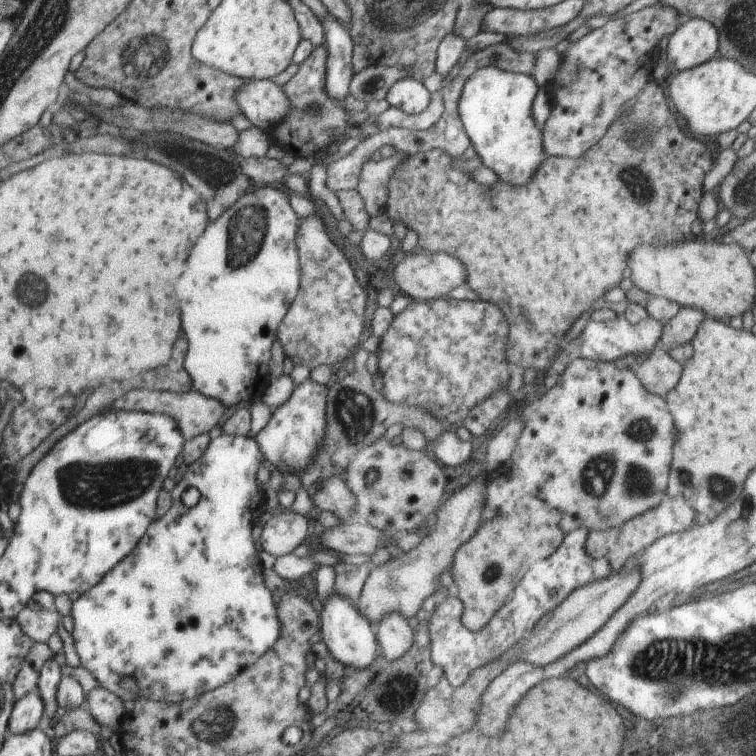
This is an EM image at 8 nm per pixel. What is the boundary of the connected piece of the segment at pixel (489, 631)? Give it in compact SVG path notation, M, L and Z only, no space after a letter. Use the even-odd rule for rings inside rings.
M584 527L570 532L548 560L535 562L536 566L530 570L530 574L526 574L514 594L482 630L471 631L463 625L463 602L456 593L452 592L441 604L436 605L426 621L430 632L431 662L442 666L443 676L450 686L461 687L481 666L496 661L524 638L540 617L562 604L573 590L611 576L614 565L605 558L592 558L586 552L588 534Z

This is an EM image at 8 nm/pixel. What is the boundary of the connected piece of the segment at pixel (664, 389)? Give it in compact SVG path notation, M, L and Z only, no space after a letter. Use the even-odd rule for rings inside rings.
M658 345L634 371L647 391L662 397L678 384L682 366Z

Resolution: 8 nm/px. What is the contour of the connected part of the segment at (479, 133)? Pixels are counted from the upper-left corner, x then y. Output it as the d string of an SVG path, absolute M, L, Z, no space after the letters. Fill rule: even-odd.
M482 67L464 85L459 117L482 164L510 186L528 184L547 154L539 122L533 117L533 100L539 86L531 75Z

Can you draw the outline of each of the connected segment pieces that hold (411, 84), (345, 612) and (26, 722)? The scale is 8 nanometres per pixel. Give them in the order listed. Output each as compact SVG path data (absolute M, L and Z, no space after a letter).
M404 77L395 82L387 92L390 106L403 110L406 114L420 114L428 108L431 93L418 79Z
M336 592L335 596L325 605L317 607L322 619L321 638L326 643L328 650L333 654L335 660L342 662L347 668L368 669L376 658L380 658L380 650L376 644L376 630L370 622L366 621L348 599L340 597Z
M38 691L28 693L18 699L10 717L10 732L19 735L33 731L44 716L44 703L44 699L41 698Z

